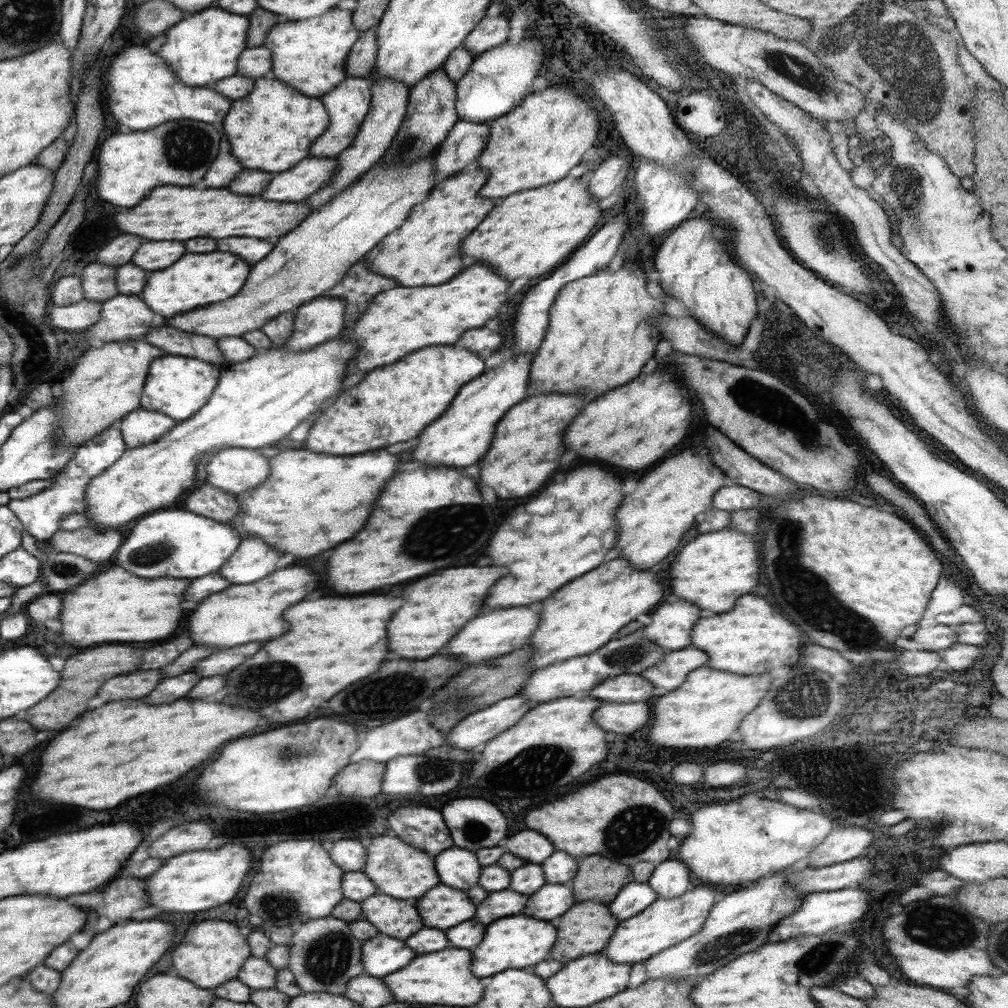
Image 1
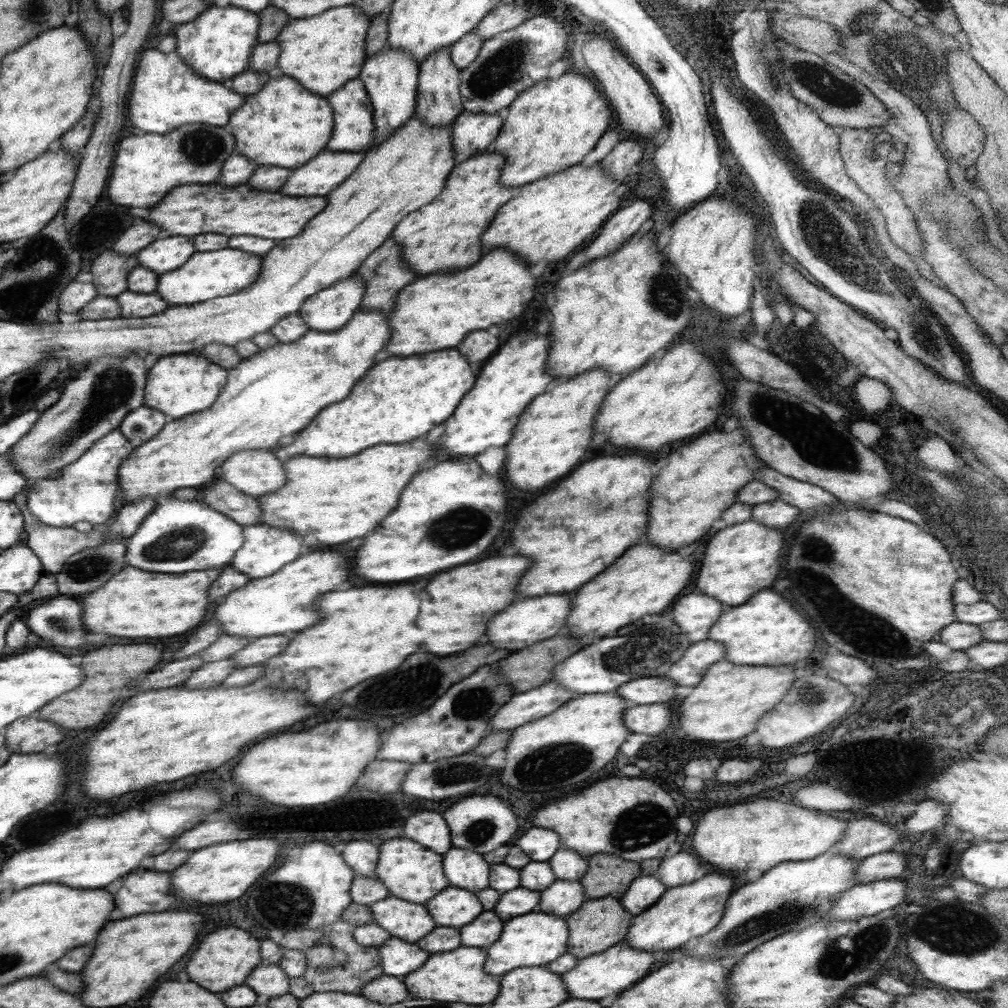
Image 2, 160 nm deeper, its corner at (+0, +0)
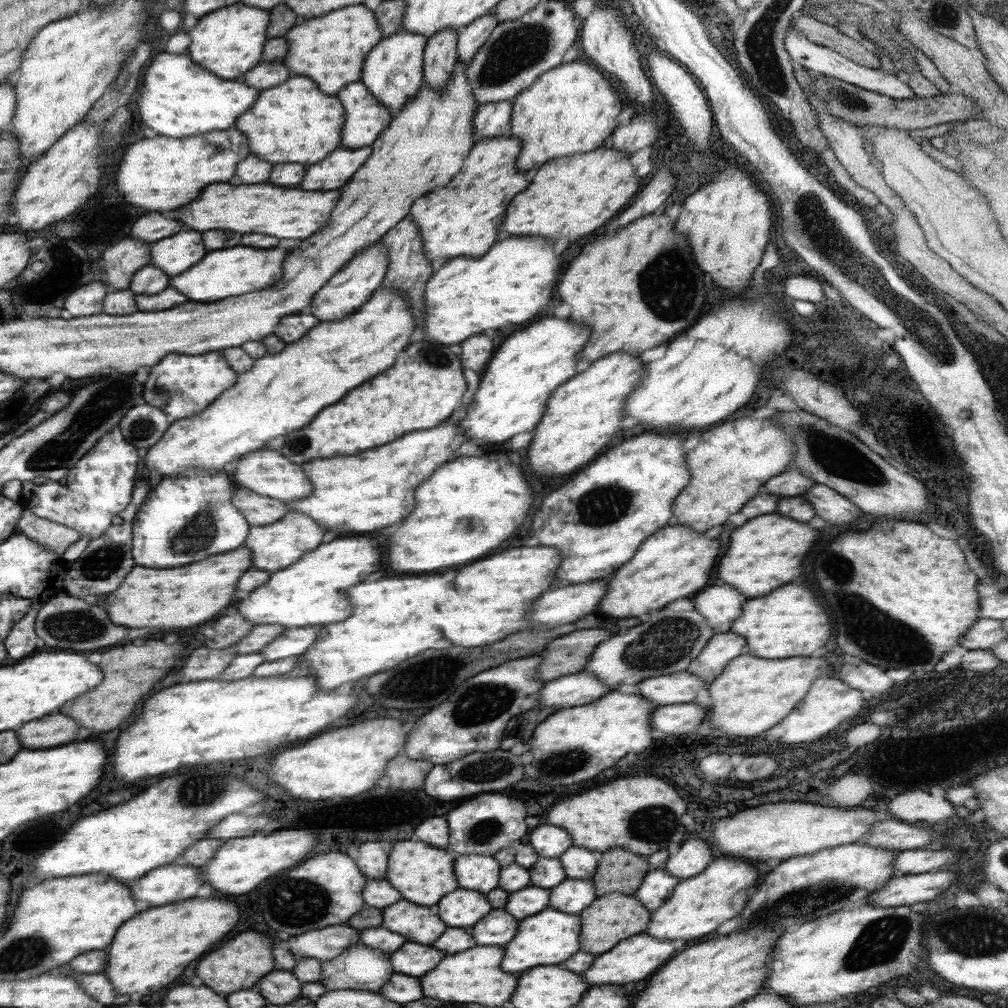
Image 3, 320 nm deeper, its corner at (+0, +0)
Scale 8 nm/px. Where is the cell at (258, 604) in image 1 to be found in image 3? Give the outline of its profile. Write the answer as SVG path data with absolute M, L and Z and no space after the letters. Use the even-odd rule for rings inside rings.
M344 536L320 544L282 572L274 572L268 586L260 586L250 598L238 602L238 612L252 624L318 626L350 618L352 604L346 590L382 568L380 542L370 536Z

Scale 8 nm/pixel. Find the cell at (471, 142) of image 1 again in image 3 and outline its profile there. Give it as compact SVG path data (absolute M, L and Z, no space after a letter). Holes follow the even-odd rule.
M512 101L478 105L472 121L473 136L510 136L512 107Z

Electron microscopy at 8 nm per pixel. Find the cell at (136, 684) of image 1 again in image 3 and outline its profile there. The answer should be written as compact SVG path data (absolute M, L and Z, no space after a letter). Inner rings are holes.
M234 645L222 648L222 650L210 650L210 648L200 648L196 650L180 668L178 678L180 680L206 680L206 678L218 678L231 660L237 655Z

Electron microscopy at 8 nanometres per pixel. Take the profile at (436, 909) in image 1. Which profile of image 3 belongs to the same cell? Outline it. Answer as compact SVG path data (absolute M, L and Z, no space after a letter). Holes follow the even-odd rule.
M464 888L446 894L446 898L438 902L438 916L442 916L442 920L454 928L472 926L482 920L490 910L492 906L484 894Z

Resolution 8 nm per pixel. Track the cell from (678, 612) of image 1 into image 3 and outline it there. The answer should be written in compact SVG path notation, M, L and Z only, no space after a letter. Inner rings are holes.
M731 584L714 585L698 591L693 597L698 612L712 625L715 634L728 632L742 612L744 598Z

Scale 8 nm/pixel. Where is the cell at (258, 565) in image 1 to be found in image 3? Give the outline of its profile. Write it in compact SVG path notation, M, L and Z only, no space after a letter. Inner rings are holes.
M292 510L274 524L251 527L244 546L254 550L254 566L256 568L276 572L276 570L288 568L300 560L304 554L318 548L322 544L322 538L324 538L324 528L318 522L314 522L314 519L303 512Z

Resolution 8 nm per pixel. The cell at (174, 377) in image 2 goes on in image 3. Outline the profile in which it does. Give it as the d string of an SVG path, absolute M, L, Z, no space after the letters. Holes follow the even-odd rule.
M208 352L202 356L184 356L184 354L170 354L158 368L152 368L148 380L144 384L144 400L162 408L175 419L190 418L200 414L204 408L216 401L226 390L236 384L236 372L228 366L226 358L220 352Z

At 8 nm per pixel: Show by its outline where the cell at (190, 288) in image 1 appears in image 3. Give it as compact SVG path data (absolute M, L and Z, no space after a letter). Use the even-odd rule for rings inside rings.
M234 246L234 248L224 248L224 250L214 250L198 268L190 268L190 272L182 272L182 276L174 276L170 280L170 286L182 288L186 296L198 302L216 302L224 300L230 296L240 296L248 292L258 292L270 286L277 286L282 278L282 262L286 258L288 250L286 248L272 248L272 250L262 250L262 248L250 248L250 246Z

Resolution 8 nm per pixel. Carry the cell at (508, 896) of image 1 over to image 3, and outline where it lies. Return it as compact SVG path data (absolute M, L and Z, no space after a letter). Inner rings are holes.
M537 886L517 890L514 894L510 894L506 910L518 920L522 920L526 916L534 916L549 907L550 893L550 890Z

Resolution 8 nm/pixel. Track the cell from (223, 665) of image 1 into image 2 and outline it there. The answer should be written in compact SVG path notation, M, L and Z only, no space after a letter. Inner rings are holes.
M292 634L254 638L246 645L246 648L240 649L230 659L237 662L237 668L260 665L270 660L272 656L278 656L282 650L286 650L290 640L292 640Z

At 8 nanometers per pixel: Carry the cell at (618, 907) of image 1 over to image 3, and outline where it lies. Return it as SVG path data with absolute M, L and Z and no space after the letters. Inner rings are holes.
M665 869L649 871L634 895L648 911L656 912L672 896L678 882L680 879Z

